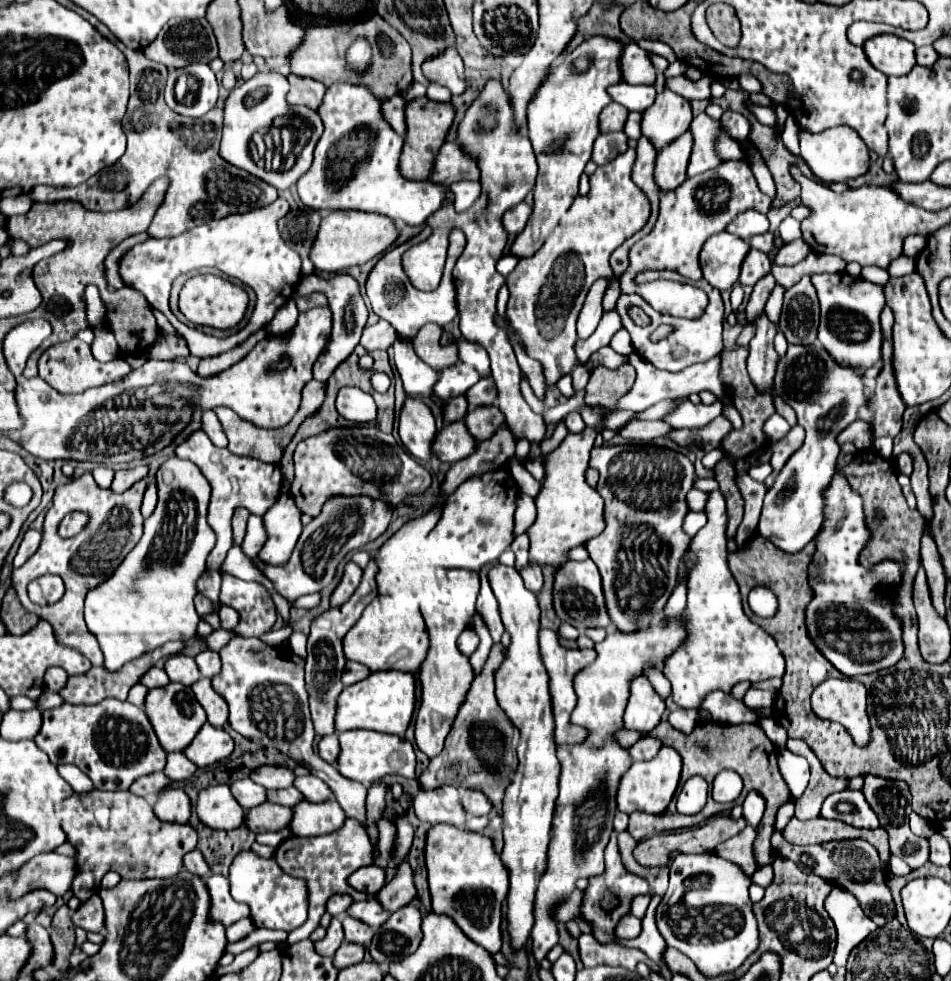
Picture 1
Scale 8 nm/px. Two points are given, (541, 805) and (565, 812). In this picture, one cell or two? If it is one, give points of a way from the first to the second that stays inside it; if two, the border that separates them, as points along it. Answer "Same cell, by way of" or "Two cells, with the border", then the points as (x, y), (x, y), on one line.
Two cells, with the border (537, 887), (537, 883), (541, 875), (544, 874), (545, 867), (548, 865), (553, 815), (555, 803), (559, 796), (561, 764), (557, 757), (557, 747)

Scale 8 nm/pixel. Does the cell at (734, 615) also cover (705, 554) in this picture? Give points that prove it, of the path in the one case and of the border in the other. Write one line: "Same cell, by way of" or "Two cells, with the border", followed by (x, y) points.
Same cell, by way of (721, 600)

